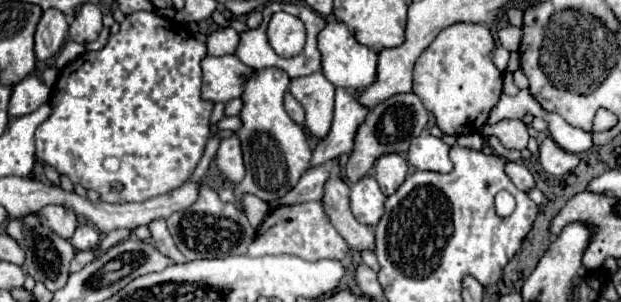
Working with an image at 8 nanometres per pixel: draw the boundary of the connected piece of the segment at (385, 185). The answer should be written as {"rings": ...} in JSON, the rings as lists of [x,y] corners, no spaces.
{"rings":[[[383,154],[373,168],[373,176],[379,182],[381,192],[385,196],[395,194],[395,190],[403,184],[407,172],[409,172],[409,164],[401,154]]]}

